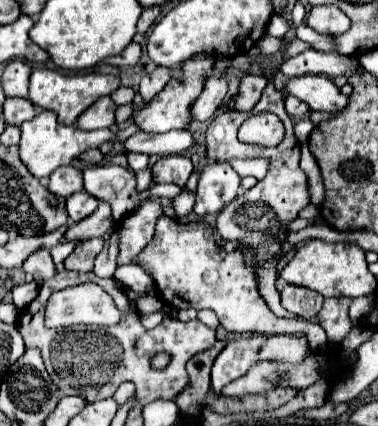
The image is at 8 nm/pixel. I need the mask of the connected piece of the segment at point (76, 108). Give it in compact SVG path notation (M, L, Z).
M37 68L31 74L29 82L29 100L41 110L53 110L59 116L61 124L75 124L81 112L85 112L97 98L113 94L121 86L119 76L103 76L103 74L83 74L83 76L67 76L51 68Z

